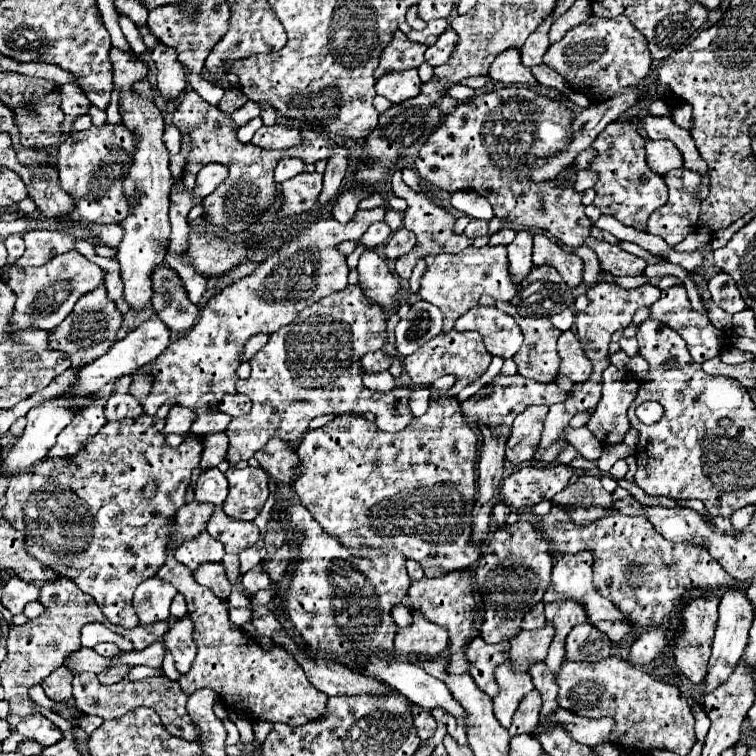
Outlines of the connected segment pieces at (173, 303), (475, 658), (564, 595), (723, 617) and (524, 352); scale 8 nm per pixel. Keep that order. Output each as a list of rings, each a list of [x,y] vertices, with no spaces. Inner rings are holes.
[[[155,266],[151,274],[153,284],[153,310],[161,322],[167,324],[173,332],[189,330],[199,316],[197,304],[193,304],[183,288],[183,280],[169,266]]]
[[[481,636],[473,638],[467,646],[467,660],[471,662],[471,676],[475,684],[489,694],[491,698],[499,692],[499,686],[495,682],[495,668],[509,658],[509,642],[499,642],[499,644],[487,644],[483,642]]]
[[[583,550],[583,552],[577,552],[577,554],[569,554],[561,560],[557,560],[557,564],[553,566],[553,576],[551,576],[551,584],[547,588],[547,592],[543,594],[543,602],[559,602],[559,600],[575,600],[575,602],[581,602],[585,612],[587,612],[587,618],[589,622],[599,622],[599,620],[623,620],[625,622],[625,616],[607,600],[603,598],[595,586],[593,586],[593,572],[591,572],[591,564],[593,564],[593,558],[591,558],[591,552],[589,550]]]
[[[739,590],[725,592],[721,596],[721,604],[719,604],[717,630],[715,630],[715,638],[713,638],[713,644],[711,644],[709,668],[707,668],[705,682],[703,682],[705,694],[711,692],[711,690],[715,690],[717,686],[721,686],[731,676],[731,670],[735,670],[735,666],[737,666],[737,662],[739,662],[745,646],[747,646],[751,622],[753,622],[753,608],[751,608],[751,602],[747,600],[747,596],[743,592],[739,592]]]
[[[497,302],[497,308],[511,314],[525,336],[521,350],[513,356],[517,372],[525,378],[537,378],[539,382],[553,382],[559,374],[555,344],[561,332],[551,324],[549,318],[519,316],[511,302]]]

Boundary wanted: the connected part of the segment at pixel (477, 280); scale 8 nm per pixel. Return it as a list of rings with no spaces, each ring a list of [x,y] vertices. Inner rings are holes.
[[[469,246],[459,254],[425,256],[425,262],[427,270],[421,280],[419,296],[435,304],[443,312],[443,332],[453,330],[455,320],[467,310],[471,310],[471,306],[475,306],[475,302],[483,294],[493,296],[495,300],[511,300],[519,290],[519,284],[511,282],[511,274],[507,270],[505,246],[483,246],[483,248]]]

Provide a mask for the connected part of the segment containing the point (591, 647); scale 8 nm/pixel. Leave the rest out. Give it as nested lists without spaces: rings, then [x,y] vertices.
[[[589,622],[575,626],[575,630],[571,630],[571,634],[567,636],[565,644],[567,660],[597,662],[611,656],[611,650],[613,642],[601,630],[595,630],[595,626]]]

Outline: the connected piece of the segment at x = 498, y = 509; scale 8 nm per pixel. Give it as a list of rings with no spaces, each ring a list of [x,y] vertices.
[[[503,502],[495,504],[495,508],[493,508],[493,518],[495,518],[495,522],[497,522],[499,528],[505,528],[505,526],[507,526],[507,516],[509,516],[509,514],[511,514],[511,508],[503,506]]]

